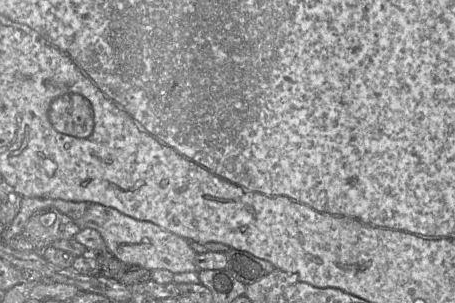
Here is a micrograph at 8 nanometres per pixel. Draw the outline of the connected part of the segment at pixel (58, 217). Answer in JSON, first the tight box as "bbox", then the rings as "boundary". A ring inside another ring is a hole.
{"bbox":[22,208,80,252],"boundary":[[[44,208],[29,218],[22,235],[41,252],[56,241],[74,238],[80,230],[69,216],[55,208]]]}

